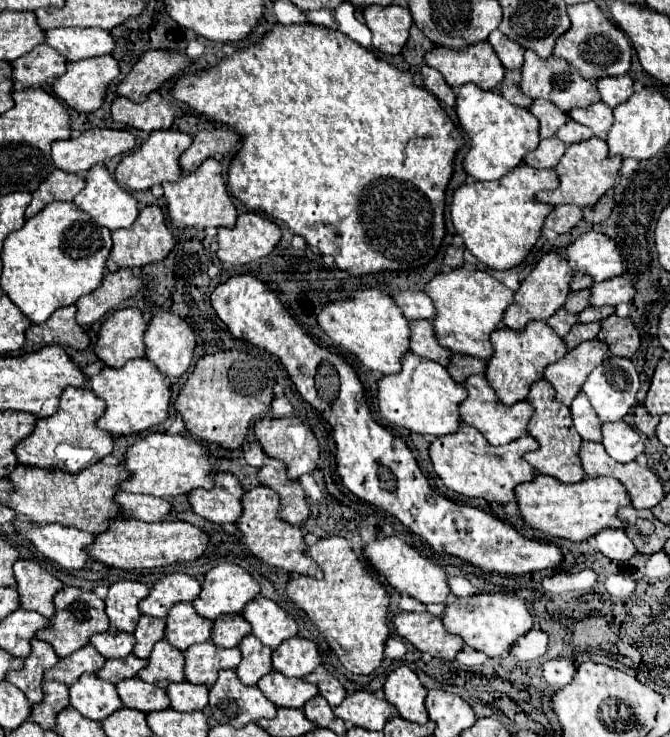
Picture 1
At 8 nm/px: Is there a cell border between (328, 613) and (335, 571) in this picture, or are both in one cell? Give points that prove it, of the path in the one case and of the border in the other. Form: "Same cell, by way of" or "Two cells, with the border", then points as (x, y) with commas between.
Same cell, by way of (323, 592)

